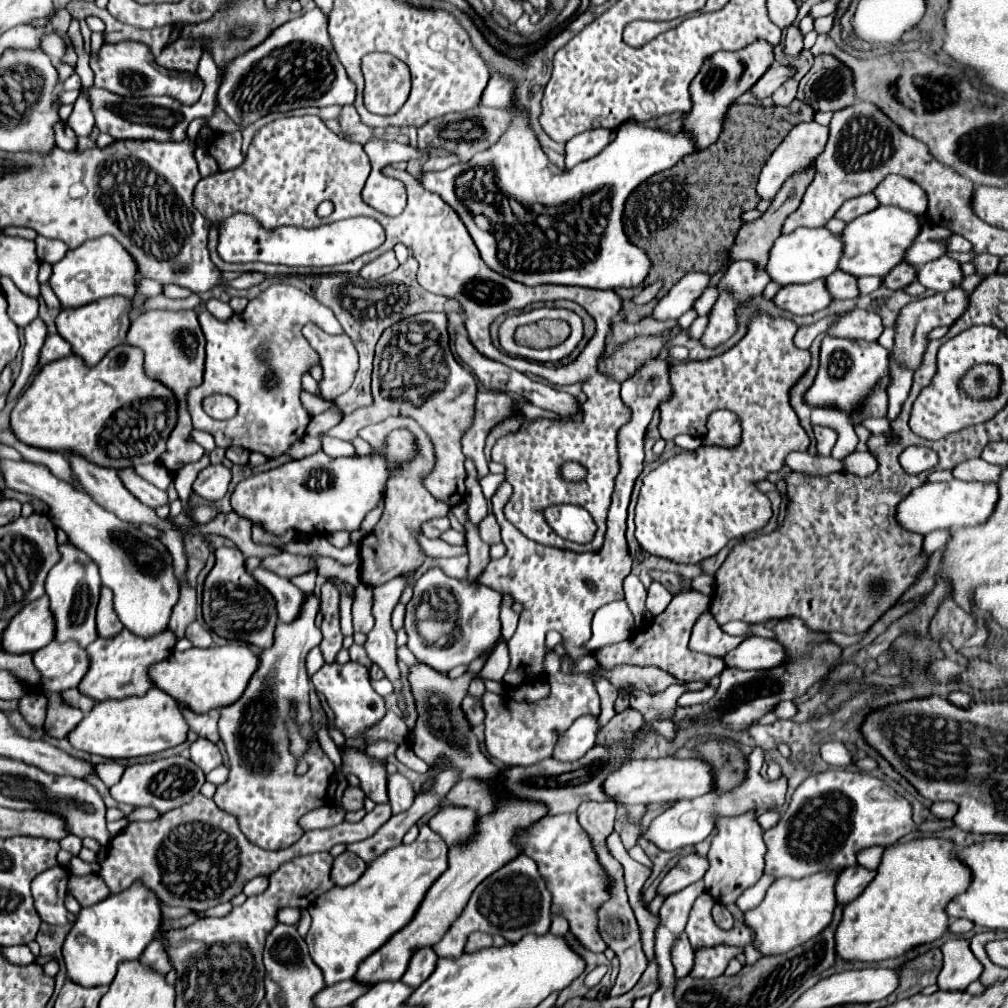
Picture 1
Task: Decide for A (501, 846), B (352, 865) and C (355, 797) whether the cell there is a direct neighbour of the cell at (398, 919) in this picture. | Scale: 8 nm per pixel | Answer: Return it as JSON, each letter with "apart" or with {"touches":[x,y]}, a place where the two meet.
{"A":{"touches":[409,921]},"B":{"touches":[353,881]},"C":"apart"}

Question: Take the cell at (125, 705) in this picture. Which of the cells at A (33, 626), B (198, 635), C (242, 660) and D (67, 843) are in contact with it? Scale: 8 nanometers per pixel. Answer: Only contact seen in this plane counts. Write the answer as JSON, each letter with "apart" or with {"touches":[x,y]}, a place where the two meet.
{"A":"apart","B":"apart","C":{"touches":[168,695]},"D":"apart"}

